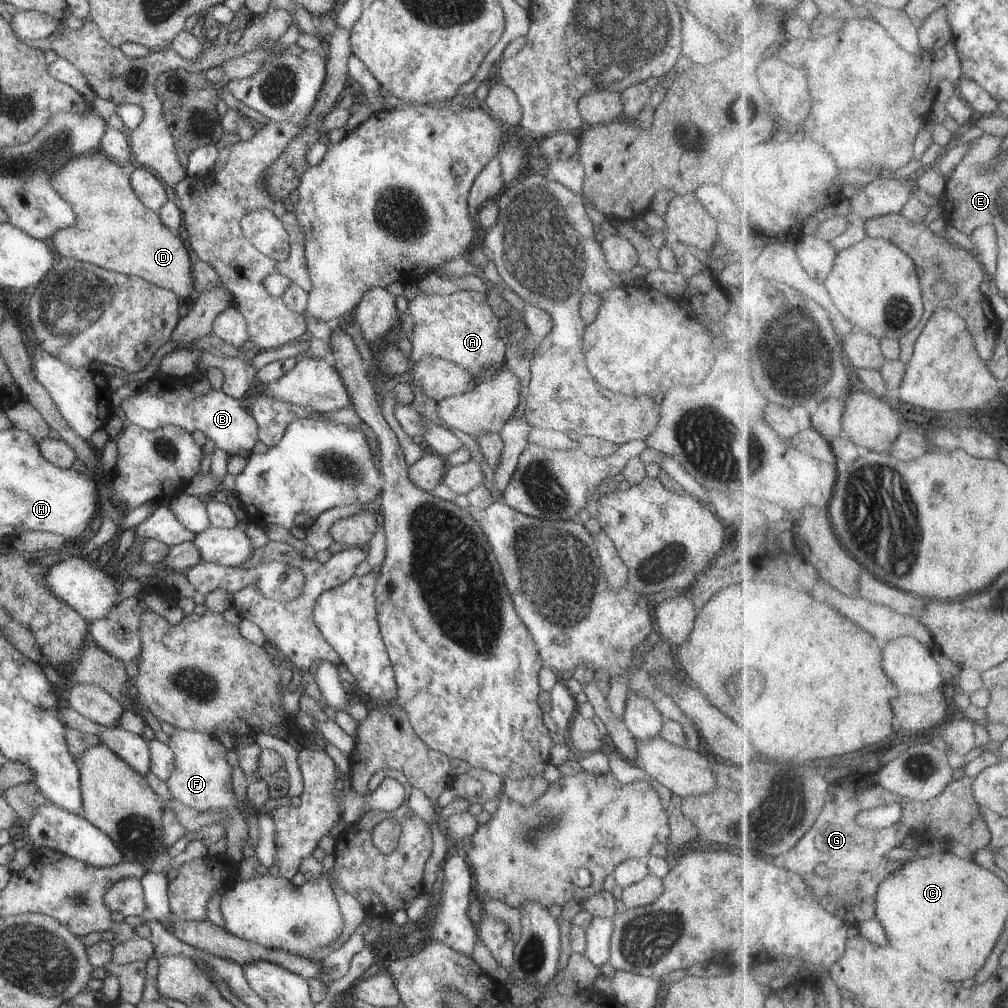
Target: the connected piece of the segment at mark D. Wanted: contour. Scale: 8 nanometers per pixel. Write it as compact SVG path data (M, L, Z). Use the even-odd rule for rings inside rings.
M96 150L72 157L59 171L49 176L52 188L72 206L77 216L75 225L56 231L51 236L50 246L58 257L140 277L188 300L196 294L192 254L186 250L180 236L164 226L158 213L140 202L122 167Z

